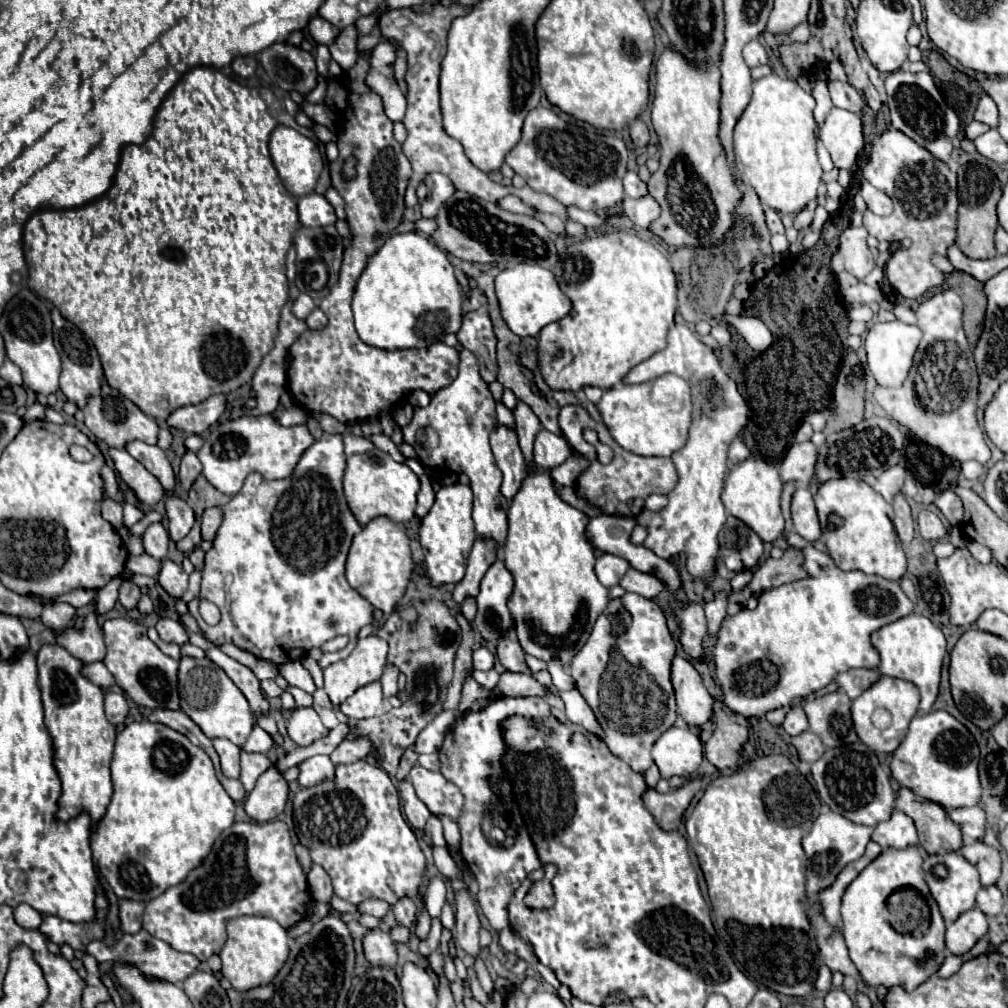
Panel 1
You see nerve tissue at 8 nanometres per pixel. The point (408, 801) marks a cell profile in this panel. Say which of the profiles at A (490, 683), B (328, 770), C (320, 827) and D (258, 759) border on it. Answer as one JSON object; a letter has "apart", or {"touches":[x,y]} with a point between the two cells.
{"A":"apart","B":"apart","C":{"touches":[403,813]},"D":"apart"}

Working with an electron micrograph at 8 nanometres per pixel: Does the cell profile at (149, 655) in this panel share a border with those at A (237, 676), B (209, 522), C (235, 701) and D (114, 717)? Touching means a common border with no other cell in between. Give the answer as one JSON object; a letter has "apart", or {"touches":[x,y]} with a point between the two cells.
{"A":"apart","B":"apart","C":{"touches":[177,686]},"D":{"touches":[122,692]}}

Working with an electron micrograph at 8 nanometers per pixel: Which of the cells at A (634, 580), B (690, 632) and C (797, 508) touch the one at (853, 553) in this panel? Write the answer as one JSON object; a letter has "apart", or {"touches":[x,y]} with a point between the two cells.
{"A":"apart","B":{"touches":[859,569]},"C":{"touches":[817,514]}}

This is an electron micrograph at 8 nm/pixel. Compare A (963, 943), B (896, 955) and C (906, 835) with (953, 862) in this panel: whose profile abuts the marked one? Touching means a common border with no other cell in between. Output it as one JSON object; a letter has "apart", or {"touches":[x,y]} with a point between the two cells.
{"A":{"touches":[960,914]},"B":{"touches":[931,893]},"C":"apart"}

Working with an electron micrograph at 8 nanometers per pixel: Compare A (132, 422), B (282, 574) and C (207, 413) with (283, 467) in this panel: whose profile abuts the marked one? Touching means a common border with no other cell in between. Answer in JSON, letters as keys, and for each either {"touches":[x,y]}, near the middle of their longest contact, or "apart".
{"A":"apart","B":{"touches":[294,466]},"C":{"touches":[213,426]}}

